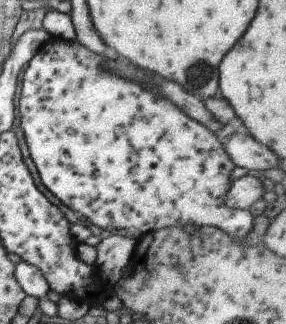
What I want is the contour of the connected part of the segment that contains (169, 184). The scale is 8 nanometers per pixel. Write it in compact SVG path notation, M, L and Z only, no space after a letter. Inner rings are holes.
M53 37L44 43L44 46L29 61L22 79L22 85L20 85L18 107L20 109L21 127L29 147L30 157L36 165L44 187L58 197L69 209L79 212L87 221L107 231L138 230L141 235L146 235L150 231L178 225L180 227L214 227L214 229L228 234L232 240L238 243L245 243L248 239L250 244L252 242L254 215L248 209L230 209L226 205L226 193L234 183L231 180L231 171L235 165L232 159L228 157L223 142L219 140L220 137L212 133L208 127L204 127L199 121L188 117L174 103L164 99L164 95L160 95L160 91L156 91L156 87L150 87L148 83L136 83L132 79L124 79L118 73L114 73L112 67L108 67L110 61L112 59L108 59L105 55L92 53L90 49L80 45L77 40L64 41Z

